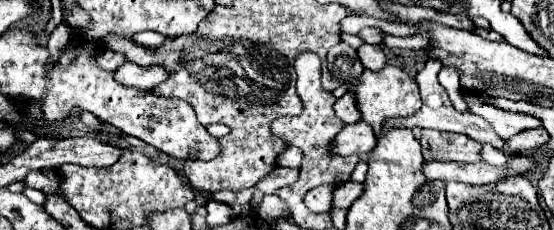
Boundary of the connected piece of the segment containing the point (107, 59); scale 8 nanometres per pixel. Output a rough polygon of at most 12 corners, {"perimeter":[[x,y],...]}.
{"perimeter":[[102,51],[96,65],[114,71],[126,61],[122,53]]}

